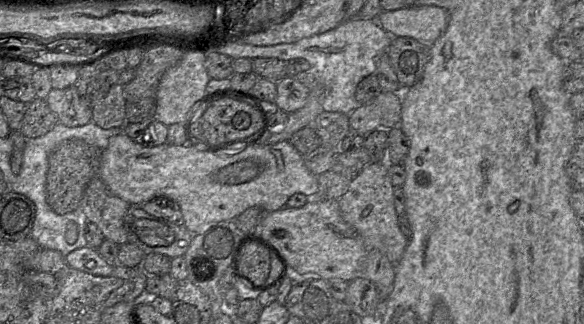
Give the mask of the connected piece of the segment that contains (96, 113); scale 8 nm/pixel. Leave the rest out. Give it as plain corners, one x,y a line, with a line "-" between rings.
112,85
106,93
92,103
92,122
98,127
110,130
125,125
124,86

